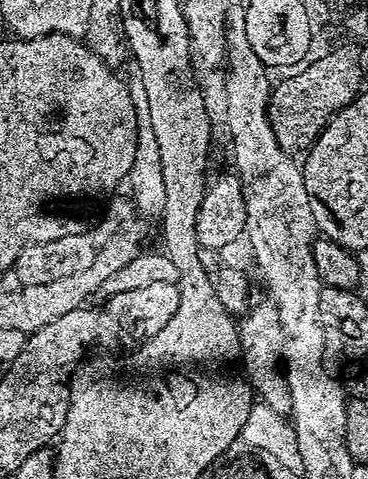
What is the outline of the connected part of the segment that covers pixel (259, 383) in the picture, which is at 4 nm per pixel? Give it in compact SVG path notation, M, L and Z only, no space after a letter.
M266 300L251 305L238 322L240 343L240 367L250 387L257 397L272 408L272 412L290 416L292 412L292 392L286 383L282 353L284 352L284 324L280 324L280 312L273 301Z

